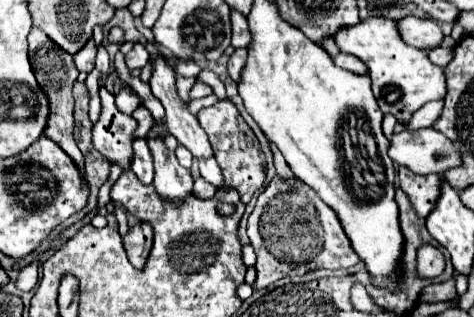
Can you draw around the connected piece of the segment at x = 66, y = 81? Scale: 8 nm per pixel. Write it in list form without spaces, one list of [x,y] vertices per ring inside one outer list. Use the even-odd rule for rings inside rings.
[[[32,27],[30,35],[28,35],[28,45],[30,45],[30,63],[34,67],[36,79],[40,81],[40,87],[48,93],[48,99],[52,101],[52,115],[48,121],[48,129],[46,135],[56,141],[74,161],[76,165],[80,165],[80,171],[84,173],[84,159],[80,149],[76,147],[76,141],[72,137],[72,127],[74,127],[74,119],[72,119],[72,111],[74,111],[74,97],[72,97],[72,85],[78,77],[78,69],[74,67],[74,59],[70,53],[64,53],[64,49],[60,49],[48,35],[44,35],[42,29]]]

